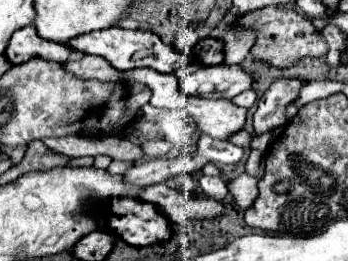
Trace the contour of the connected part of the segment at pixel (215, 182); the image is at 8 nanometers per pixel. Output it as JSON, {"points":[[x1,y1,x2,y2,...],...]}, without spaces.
{"points":[[202,175,198,185,204,189,206,195,210,195,214,199,222,201,222,199,228,197,228,187,226,187,226,183,220,177,206,177,206,175]]}

